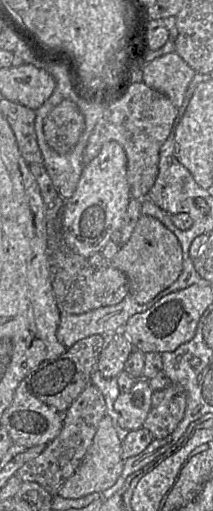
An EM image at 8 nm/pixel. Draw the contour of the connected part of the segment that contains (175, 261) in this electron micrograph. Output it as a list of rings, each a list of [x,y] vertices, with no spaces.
[[[142,215],[129,240],[120,246],[111,264],[123,272],[129,282],[130,295],[140,304],[153,300],[171,286],[183,269],[183,253],[176,235],[161,221]]]

